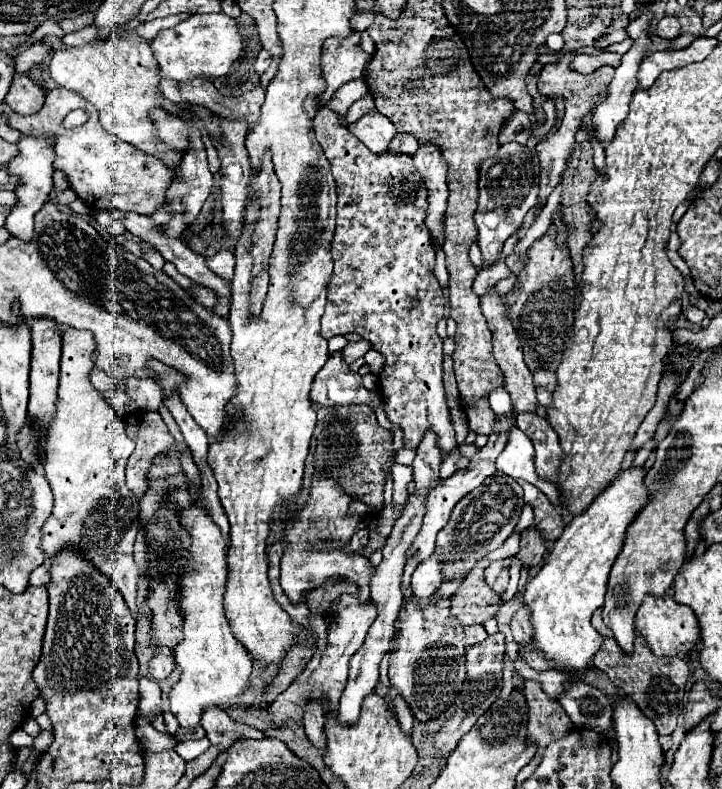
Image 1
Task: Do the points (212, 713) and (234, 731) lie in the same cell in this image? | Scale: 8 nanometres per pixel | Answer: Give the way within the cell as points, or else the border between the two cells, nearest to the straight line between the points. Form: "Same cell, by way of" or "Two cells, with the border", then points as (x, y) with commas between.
Same cell, by way of (224, 720)

